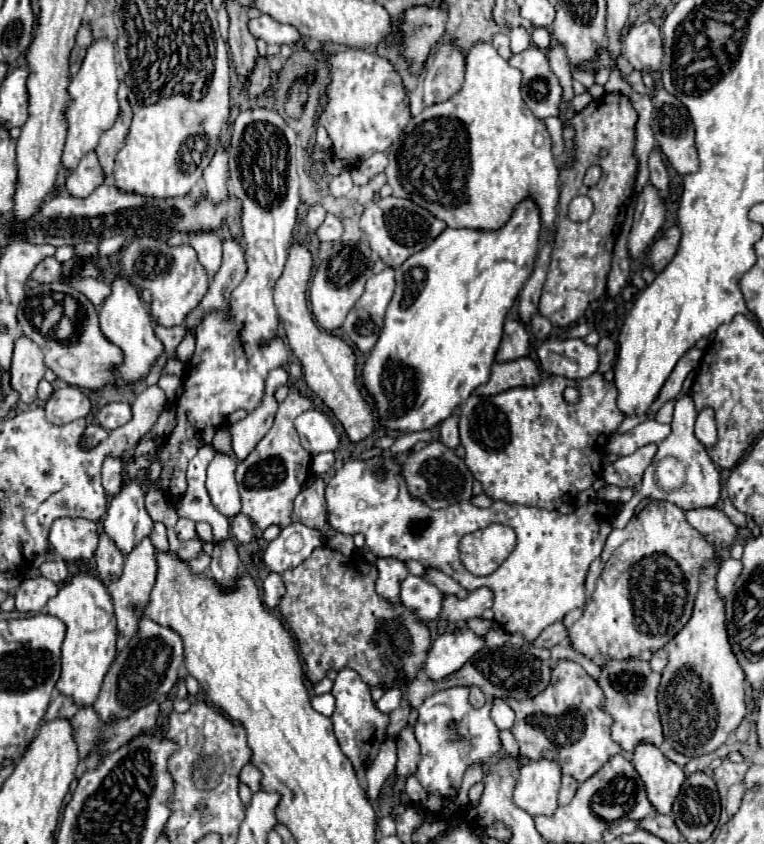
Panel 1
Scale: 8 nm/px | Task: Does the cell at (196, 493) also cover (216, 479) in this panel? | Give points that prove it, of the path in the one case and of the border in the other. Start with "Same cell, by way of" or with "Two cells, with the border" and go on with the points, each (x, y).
Two cells, with the border (216, 452), (206, 472), (206, 488), (215, 509), (230, 518)

